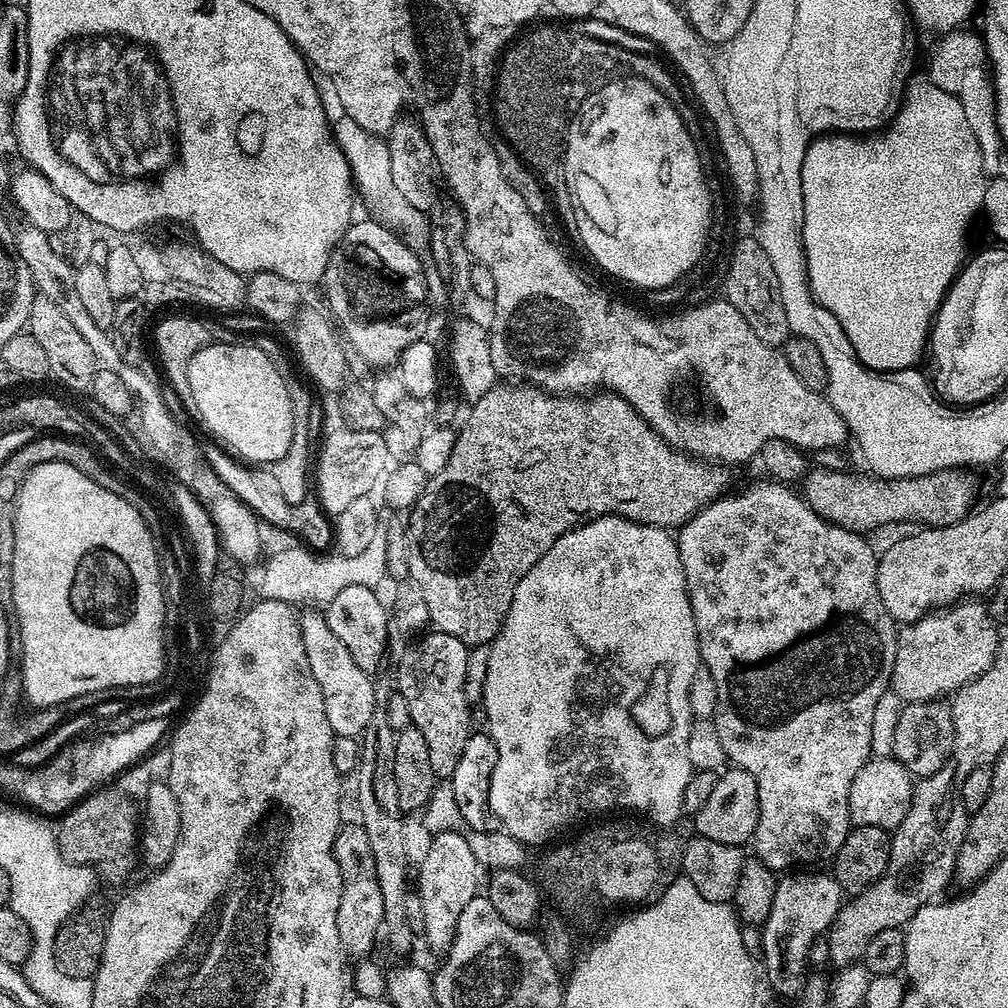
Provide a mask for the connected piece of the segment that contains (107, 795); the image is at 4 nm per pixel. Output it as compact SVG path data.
M104 786L99 790L91 791L84 799L80 800L79 803L73 804L72 807L68 809L67 812L63 813L59 817L60 819L60 828L57 827L55 829L56 841L58 842L58 846L60 847L60 853L62 853L68 861L72 864L86 864L89 868L95 870L97 873L99 872L108 872L108 879L103 883L107 884L110 880L120 880L120 876L129 876L133 875L134 870L132 867L135 864L138 864L138 804L131 800L130 797L127 796L124 792L119 792L116 788L110 788L112 786Z

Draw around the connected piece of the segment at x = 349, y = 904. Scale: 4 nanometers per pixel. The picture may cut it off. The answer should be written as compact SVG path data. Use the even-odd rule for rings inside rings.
M359 822L341 823L334 838L334 858L342 874L342 902L338 902L338 934L340 944L349 957L364 958L376 944L384 926L382 889L378 887L378 870L374 853L370 851L370 838Z

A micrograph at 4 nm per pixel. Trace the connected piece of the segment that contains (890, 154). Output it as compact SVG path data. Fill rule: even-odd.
M927 78L907 81L902 92L900 110L892 123L883 130L875 134L825 134L816 137L809 144L802 158L804 222L810 226L810 244L812 240L812 248L804 248L808 263L808 281L812 293L816 295L816 301L826 306L826 310L830 310L834 318L838 318L842 330L846 330L846 338L850 338L850 346L855 350L856 357L868 368L876 372L897 372L902 370L902 365L925 355L933 321L944 301L945 293L969 255L968 231L981 215L986 195L984 183L986 177L982 166L982 150L978 146L978 138L974 138L974 130L970 130L970 122L966 122L966 110L962 110L962 102L958 102L954 94L946 94L946 90Z

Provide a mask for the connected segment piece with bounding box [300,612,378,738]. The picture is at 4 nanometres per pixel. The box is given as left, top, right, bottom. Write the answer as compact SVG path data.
M316 612L303 613L300 616L300 629L302 630L302 646L306 646L306 659L310 661L310 674L314 674L314 682L318 682L318 690L322 690L322 702L326 710L326 722L330 722L333 733L336 736L363 737L368 731L373 716L378 712L378 700L376 704L376 688L372 685L373 677L350 658L350 652L338 638L334 638L334 630L330 630L327 615Z

